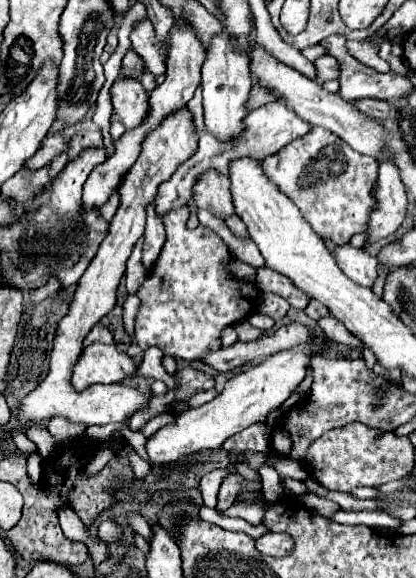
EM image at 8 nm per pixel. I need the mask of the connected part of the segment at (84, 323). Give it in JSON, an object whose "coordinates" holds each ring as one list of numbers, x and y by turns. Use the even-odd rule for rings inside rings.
{"coordinates":[[182,108,162,120,162,124,144,140,142,152,136,160,136,164,128,170,126,180,120,188,120,208,114,214,110,222,110,232,104,238,104,242,98,248,98,254,90,262,88,270,78,282,76,296,70,304,70,312,62,318,58,324,58,332,54,338,54,350,52,350,52,360,50,360,50,372,44,378,44,382,22,400,20,410,20,422,26,424,30,420,44,420,52,416,64,416,72,422,84,422,86,426,92,424,110,424,110,422,124,422,126,418,134,416,136,412,148,408,148,402,152,400,152,392,140,392,128,384,94,384,86,388,84,392,74,392,70,378,72,378,72,368,80,356,82,350,82,340,86,334,98,324,102,316,106,316,114,304,116,304,116,288,120,278,126,272,126,260,132,254,132,248,136,240,144,234,144,224,146,224,146,204,156,198,158,186,166,182,174,170,188,160,198,148,198,134,192,122,192,114,188,108]]}

